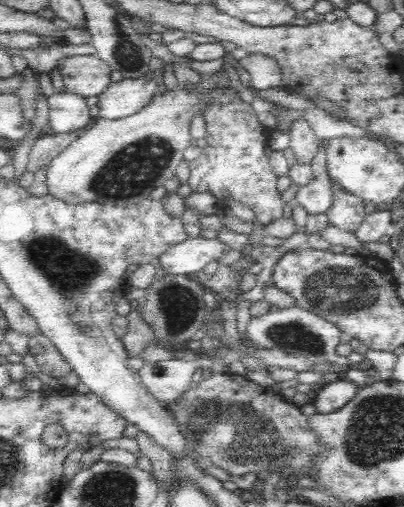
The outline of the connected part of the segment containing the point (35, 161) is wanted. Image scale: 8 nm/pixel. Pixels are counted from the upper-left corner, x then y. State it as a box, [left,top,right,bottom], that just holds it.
[25,118,97,175]

